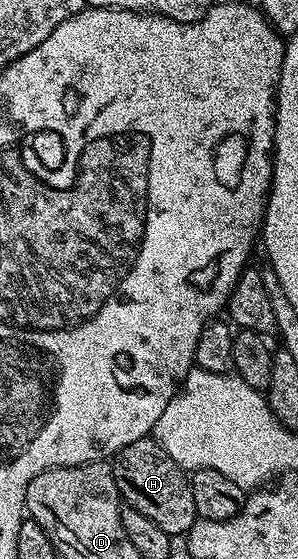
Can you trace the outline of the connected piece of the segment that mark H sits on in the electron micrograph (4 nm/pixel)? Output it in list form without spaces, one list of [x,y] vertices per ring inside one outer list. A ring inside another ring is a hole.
[[[153,437],[132,440],[119,450],[112,469],[118,483],[118,496],[125,505],[136,508],[171,536],[189,534],[194,523],[199,521],[196,503],[192,501],[192,488],[187,471],[175,464],[172,456]],[[118,462],[118,463],[117,463]]]

